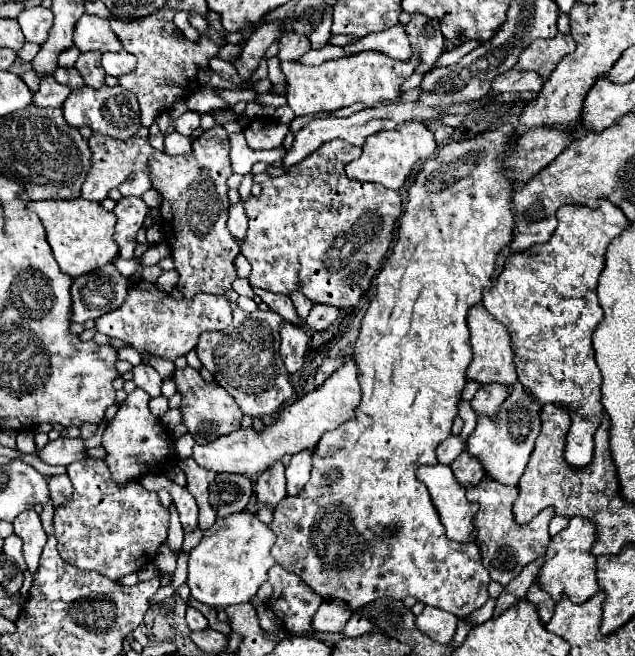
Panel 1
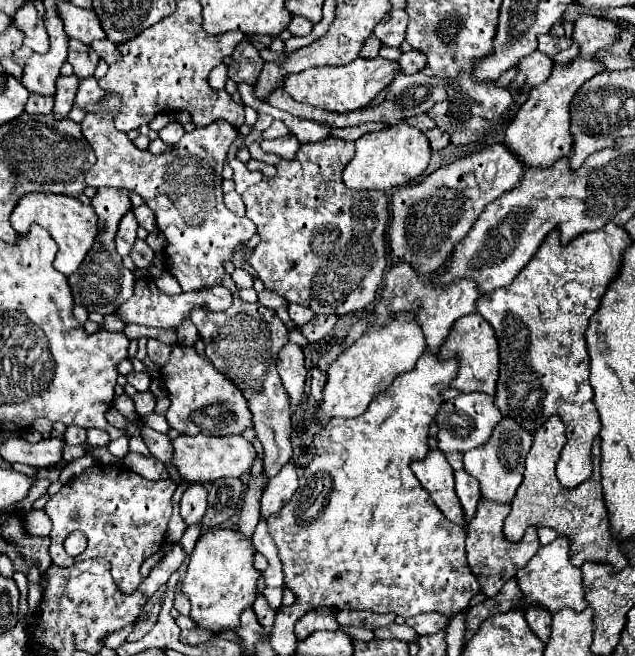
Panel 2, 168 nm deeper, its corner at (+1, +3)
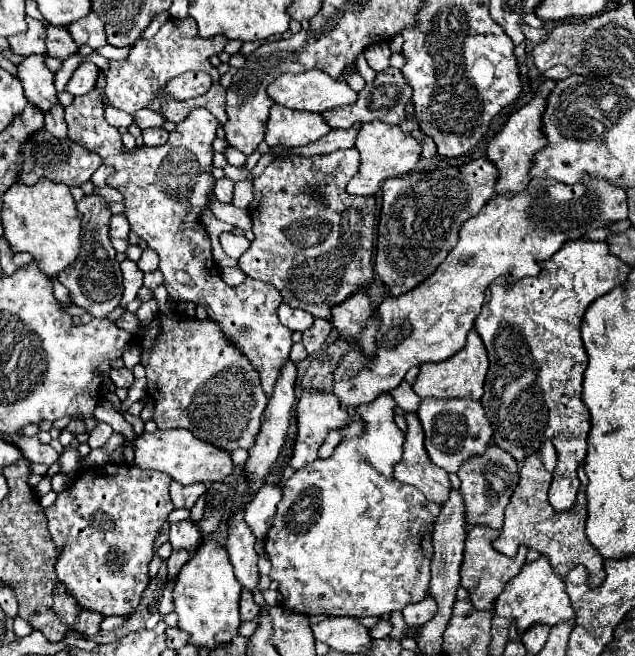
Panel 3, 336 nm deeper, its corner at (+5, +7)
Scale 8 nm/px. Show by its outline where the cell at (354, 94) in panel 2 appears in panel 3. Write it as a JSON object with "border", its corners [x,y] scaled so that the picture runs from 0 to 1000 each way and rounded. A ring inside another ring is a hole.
{"border":[[[490,105],[483,111],[449,111],[439,120],[433,120],[424,133],[420,133],[420,145],[455,166],[468,166],[468,169],[490,169],[490,172],[509,172],[537,160],[550,160],[556,157],[556,151],[562,151],[562,142],[556,136],[550,136],[550,130],[543,123],[528,123],[518,120],[512,111]]]}

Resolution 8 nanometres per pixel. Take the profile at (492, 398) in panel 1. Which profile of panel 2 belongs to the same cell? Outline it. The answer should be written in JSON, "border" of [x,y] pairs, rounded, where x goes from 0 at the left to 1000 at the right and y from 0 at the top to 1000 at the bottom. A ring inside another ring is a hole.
{"border":[[[729,599],[729,602],[704,611],[685,639],[685,645],[691,648],[691,663],[688,663],[691,684],[698,691],[707,691],[707,688],[739,688],[745,681],[754,681],[757,675],[764,675],[770,669],[776,651],[789,642],[789,636],[792,633],[780,617],[776,602]]]}

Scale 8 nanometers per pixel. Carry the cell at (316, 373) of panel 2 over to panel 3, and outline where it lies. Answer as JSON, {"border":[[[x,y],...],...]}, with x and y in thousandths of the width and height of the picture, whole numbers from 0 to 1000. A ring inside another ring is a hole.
{"border":[[[474,602],[468,611],[468,669],[461,678],[461,697],[455,712],[474,715],[502,697],[502,681],[509,678],[515,660],[546,642],[556,642],[546,627],[537,623],[534,608],[518,602]]]}

